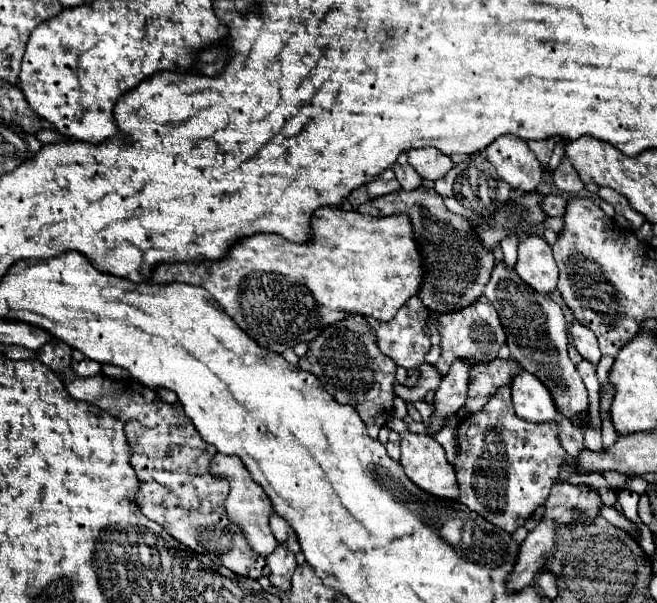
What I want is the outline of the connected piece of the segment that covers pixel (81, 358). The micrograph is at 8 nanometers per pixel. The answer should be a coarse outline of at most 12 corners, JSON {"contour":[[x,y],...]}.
{"contour":[[73,351],[71,369],[77,377],[95,377],[101,365]]}

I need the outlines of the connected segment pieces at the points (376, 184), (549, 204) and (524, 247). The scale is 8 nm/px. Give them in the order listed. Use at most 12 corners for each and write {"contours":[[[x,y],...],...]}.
{"contours":[[[373,179],[367,183],[369,197],[381,197],[399,191],[397,179]],[[545,195],[543,215],[561,217],[565,197]],[[529,235],[519,243],[515,271],[535,291],[557,289],[551,247]]]}

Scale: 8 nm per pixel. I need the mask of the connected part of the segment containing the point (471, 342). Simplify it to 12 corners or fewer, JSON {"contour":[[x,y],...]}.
{"contour":[[485,297],[439,317],[445,375],[457,357],[485,363],[505,343]]}

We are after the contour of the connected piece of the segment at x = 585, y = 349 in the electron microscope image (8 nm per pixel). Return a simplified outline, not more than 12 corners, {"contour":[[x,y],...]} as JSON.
{"contour":[[571,321],[575,349],[597,365],[601,351],[585,323]]}

